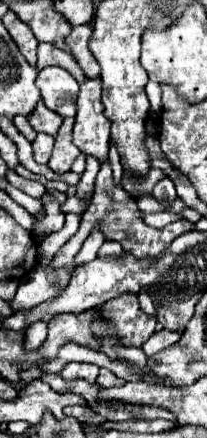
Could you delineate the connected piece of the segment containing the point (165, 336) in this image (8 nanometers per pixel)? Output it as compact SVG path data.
M163 329L163 331L155 333L147 343L143 343L141 349L151 357L151 355L155 355L157 351L163 351L165 347L173 345L181 335L183 335L181 329L177 329L177 331L167 331L167 329Z

